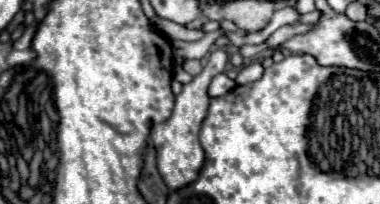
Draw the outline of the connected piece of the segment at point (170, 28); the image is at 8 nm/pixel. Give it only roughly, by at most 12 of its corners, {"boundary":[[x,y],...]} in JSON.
{"boundary":[[150,20],[168,40],[200,40],[200,30],[164,20]]}

